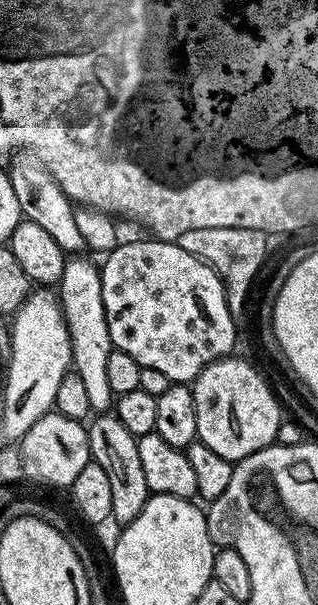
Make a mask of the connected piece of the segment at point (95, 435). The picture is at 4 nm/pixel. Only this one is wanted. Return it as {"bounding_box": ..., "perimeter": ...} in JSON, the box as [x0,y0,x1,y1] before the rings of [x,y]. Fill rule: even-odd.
{"bounding_box":[87,414,153,526],"perimeter":[[[114,414],[96,415],[87,428],[87,437],[91,460],[97,466],[101,466],[101,470],[105,470],[105,475],[109,478],[113,497],[111,520],[117,522],[116,525],[119,526],[133,522],[133,518],[137,518],[137,514],[145,510],[147,499],[153,495],[145,482],[145,474],[141,471],[141,458],[137,454],[137,437],[129,434],[125,426],[121,426],[121,422]]]}

